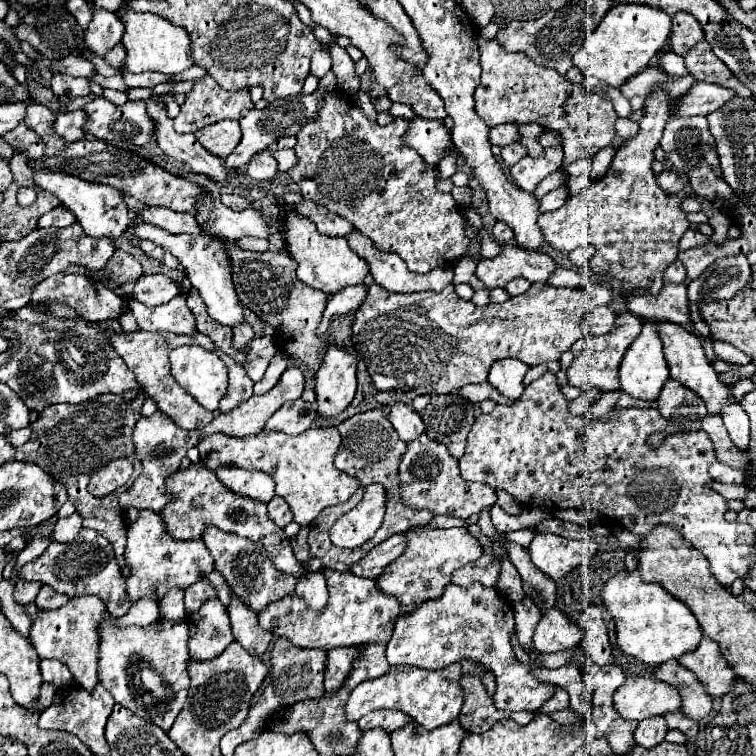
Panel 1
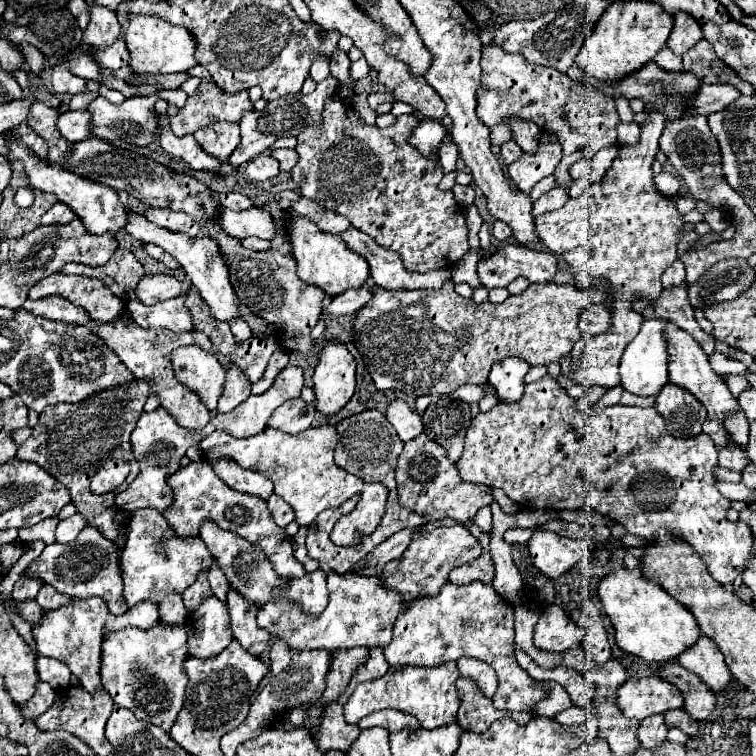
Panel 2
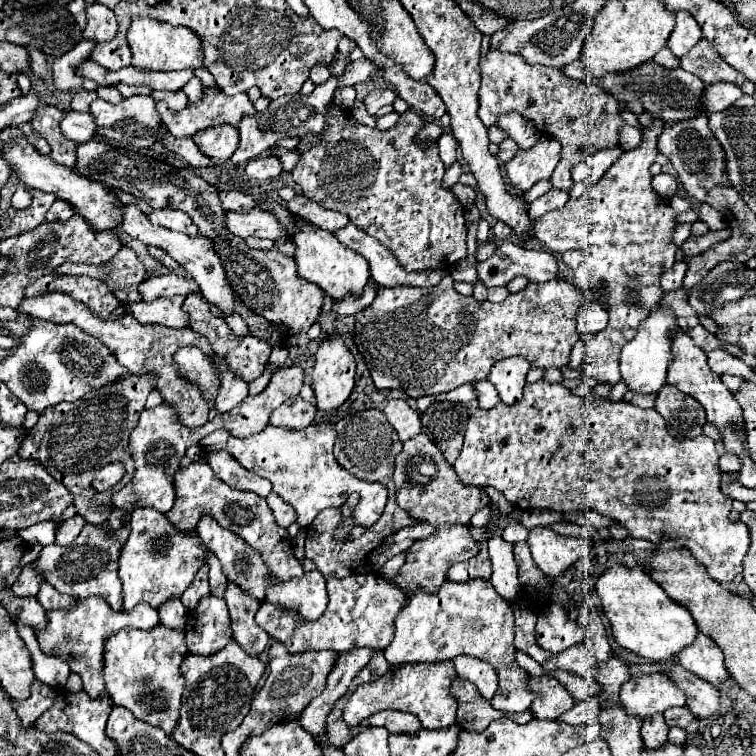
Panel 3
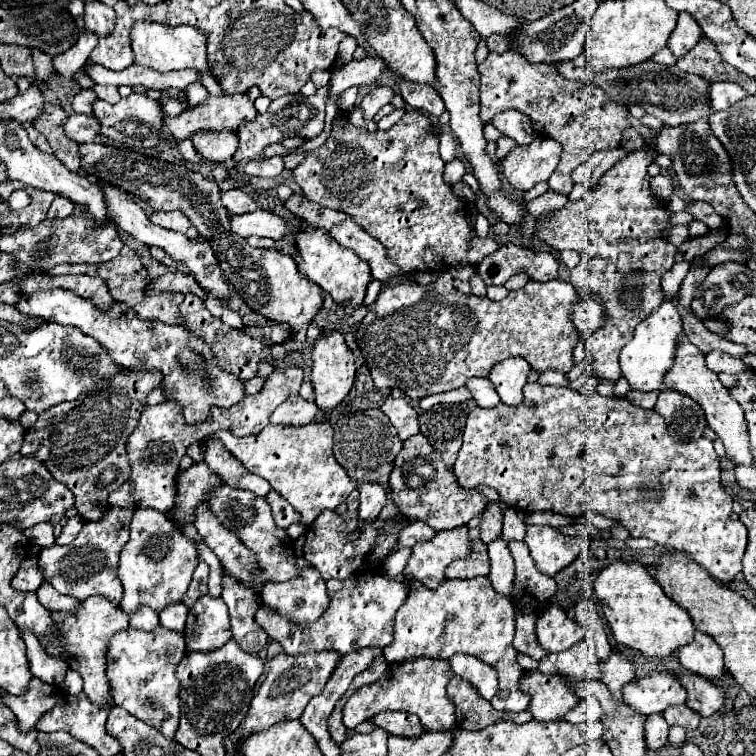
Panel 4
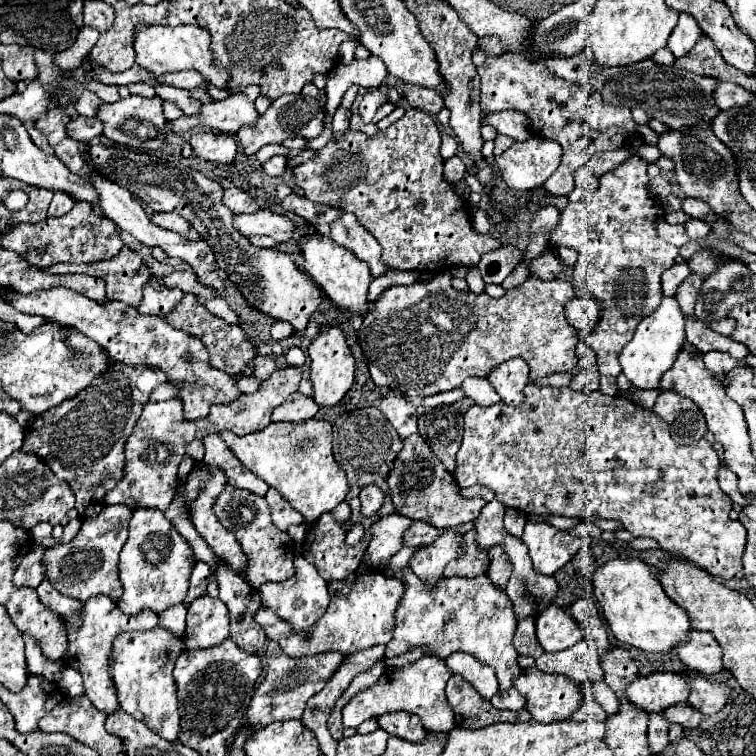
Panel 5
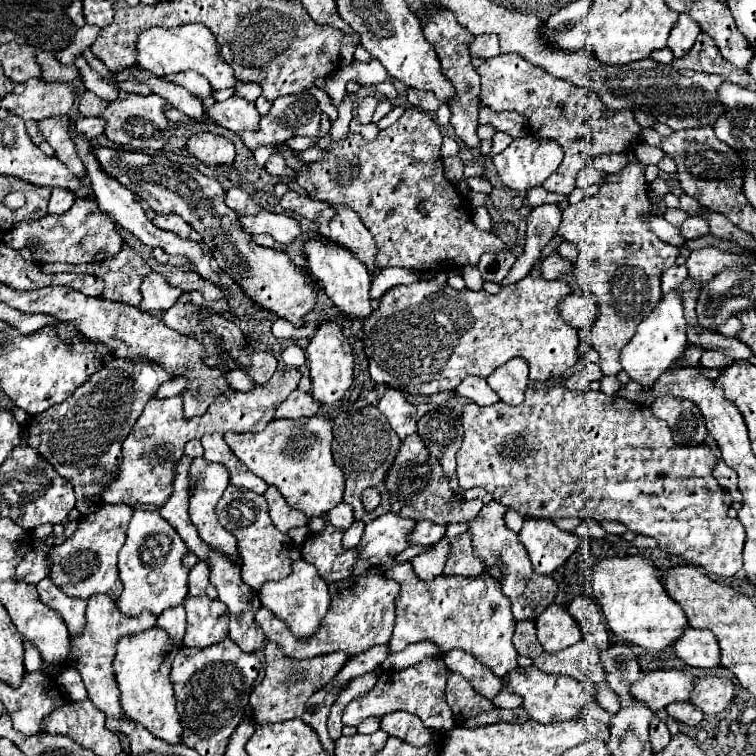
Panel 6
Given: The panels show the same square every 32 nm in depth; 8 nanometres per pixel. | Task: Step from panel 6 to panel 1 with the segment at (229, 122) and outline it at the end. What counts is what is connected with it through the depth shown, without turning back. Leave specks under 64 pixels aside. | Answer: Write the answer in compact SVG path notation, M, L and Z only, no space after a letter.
M204 76L194 82L194 88L186 94L182 110L176 118L176 132L196 132L220 120L238 120L244 108L252 108L250 90L224 90L212 76Z

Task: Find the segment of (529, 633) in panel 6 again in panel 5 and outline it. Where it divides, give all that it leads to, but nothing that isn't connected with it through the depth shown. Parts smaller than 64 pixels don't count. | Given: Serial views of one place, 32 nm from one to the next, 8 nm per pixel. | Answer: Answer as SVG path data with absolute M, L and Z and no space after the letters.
M526 616L518 620L516 634L514 634L514 648L518 654L540 658L544 654L544 648L540 648L536 640L536 628L534 628L534 618Z

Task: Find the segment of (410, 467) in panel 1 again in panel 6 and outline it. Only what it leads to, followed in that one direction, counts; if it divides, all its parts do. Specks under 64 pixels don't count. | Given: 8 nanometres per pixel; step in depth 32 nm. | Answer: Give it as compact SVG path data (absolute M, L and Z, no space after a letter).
M418 434L408 436L386 476L386 486L390 490L392 512L402 518L412 520L432 520L436 524L460 524L474 520L484 506L482 500L456 500L456 492L448 484L448 476L440 468L440 462L430 456L428 448Z

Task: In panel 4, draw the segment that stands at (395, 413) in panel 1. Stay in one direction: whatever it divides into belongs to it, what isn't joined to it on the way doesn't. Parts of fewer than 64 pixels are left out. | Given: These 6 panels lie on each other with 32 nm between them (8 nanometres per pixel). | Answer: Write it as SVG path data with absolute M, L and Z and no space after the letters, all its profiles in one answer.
M388 398L382 404L380 410L388 416L388 420L396 428L400 440L408 440L410 436L420 432L418 412L410 406L408 400L404 400L404 398Z

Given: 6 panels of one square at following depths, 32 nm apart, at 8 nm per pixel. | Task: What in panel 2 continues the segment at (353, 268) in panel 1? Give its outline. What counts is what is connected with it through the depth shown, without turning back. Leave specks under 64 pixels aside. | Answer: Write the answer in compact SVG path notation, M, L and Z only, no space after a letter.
M292 216L288 238L292 244L292 256L298 262L300 280L324 290L328 296L342 294L346 288L360 288L366 282L370 274L368 262L354 250L350 250L346 242L340 240L342 236L332 236L326 232L304 232L304 228L316 228L316 224L312 224L308 218Z

